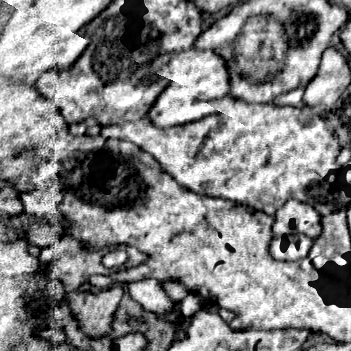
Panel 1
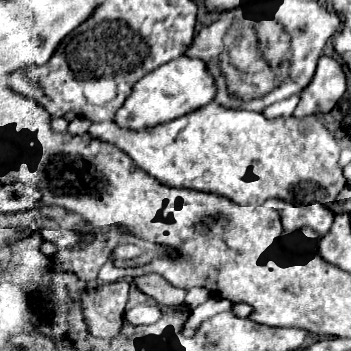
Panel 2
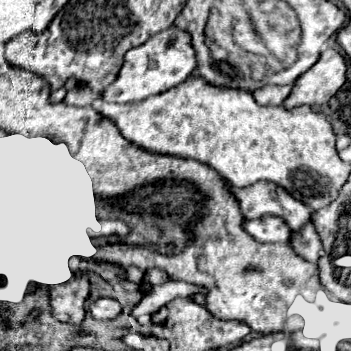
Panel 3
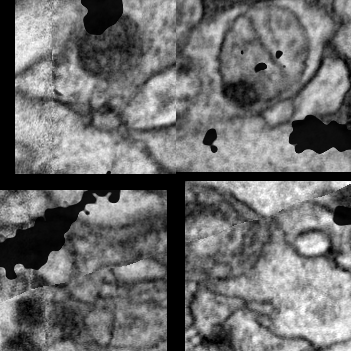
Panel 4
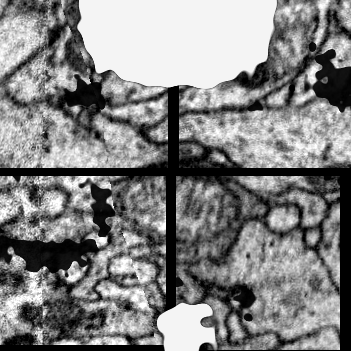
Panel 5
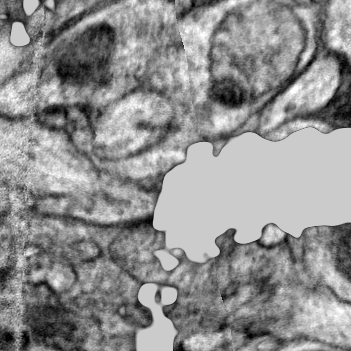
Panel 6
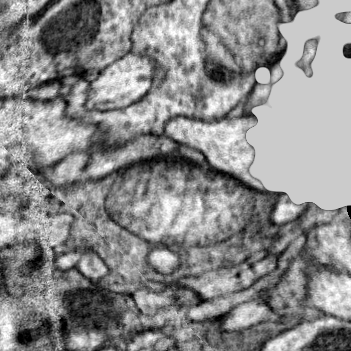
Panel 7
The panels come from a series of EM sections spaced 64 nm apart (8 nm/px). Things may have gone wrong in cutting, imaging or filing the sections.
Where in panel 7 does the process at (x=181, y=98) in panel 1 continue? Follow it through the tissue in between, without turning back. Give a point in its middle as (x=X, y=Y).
(x=125, y=81)

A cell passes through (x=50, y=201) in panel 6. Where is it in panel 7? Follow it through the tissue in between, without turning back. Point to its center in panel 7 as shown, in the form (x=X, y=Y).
(x=71, y=169)

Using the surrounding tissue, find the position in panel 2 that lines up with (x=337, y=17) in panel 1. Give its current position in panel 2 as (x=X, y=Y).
(x=332, y=23)

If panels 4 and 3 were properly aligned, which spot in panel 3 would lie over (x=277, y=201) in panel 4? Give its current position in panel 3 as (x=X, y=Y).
(x=254, y=174)

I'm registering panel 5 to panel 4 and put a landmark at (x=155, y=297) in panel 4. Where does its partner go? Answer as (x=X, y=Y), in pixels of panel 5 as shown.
(x=141, y=261)

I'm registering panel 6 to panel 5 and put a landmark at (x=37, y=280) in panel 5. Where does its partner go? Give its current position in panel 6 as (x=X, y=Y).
(x=17, y=276)

